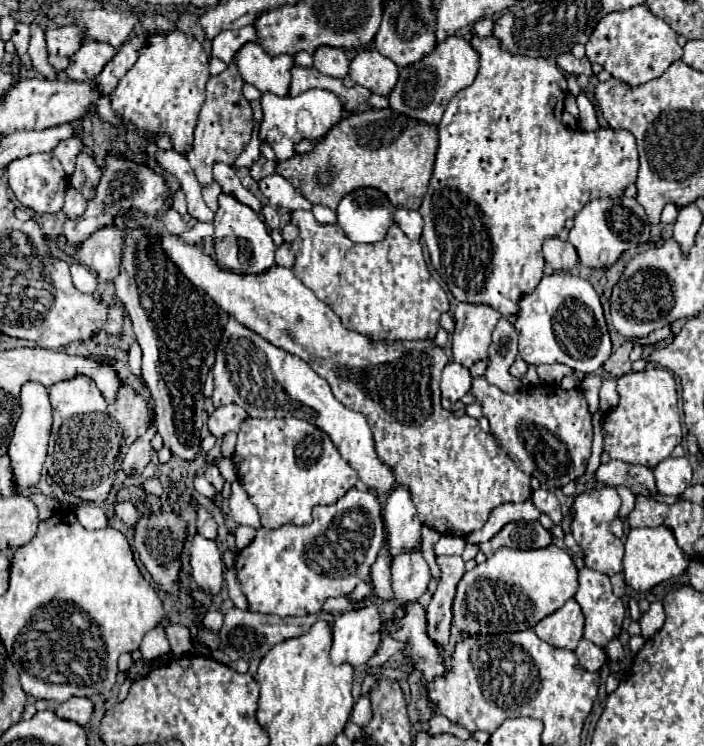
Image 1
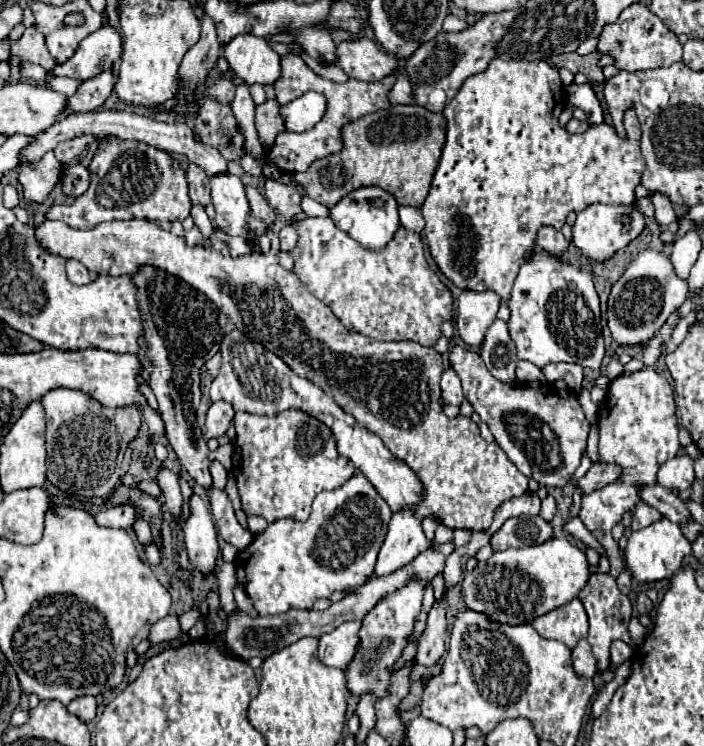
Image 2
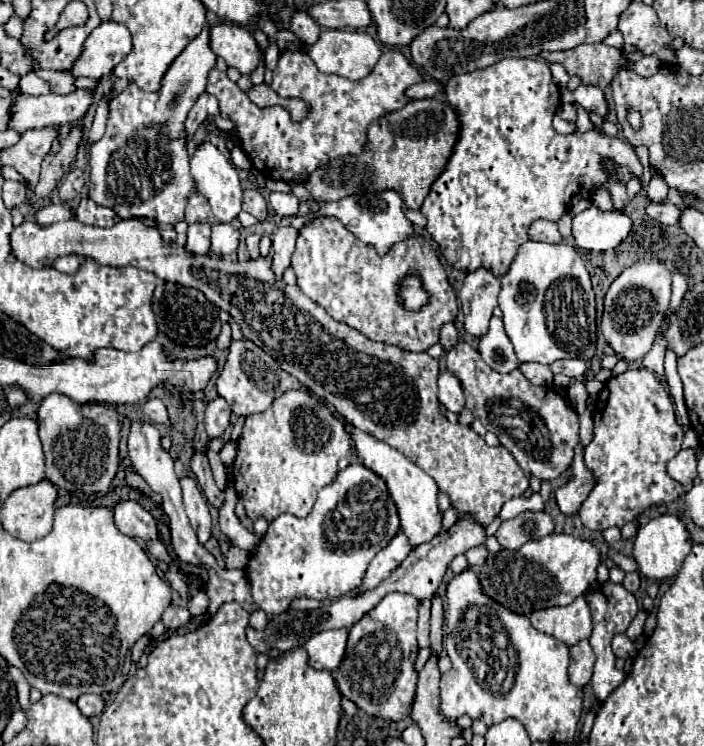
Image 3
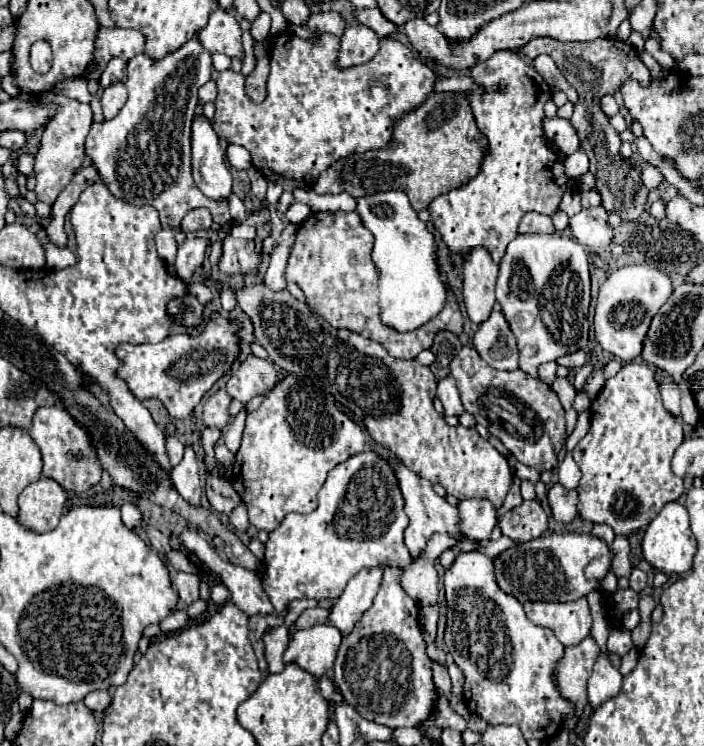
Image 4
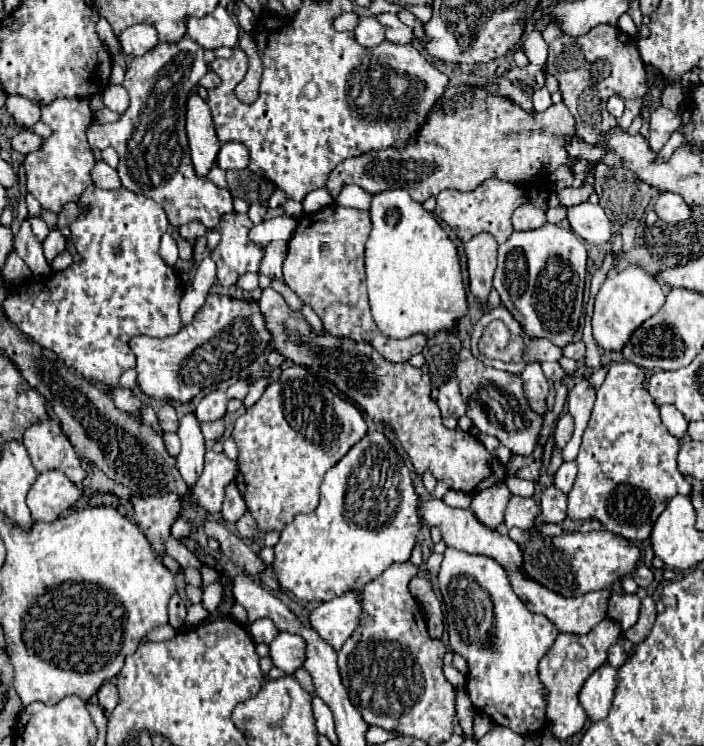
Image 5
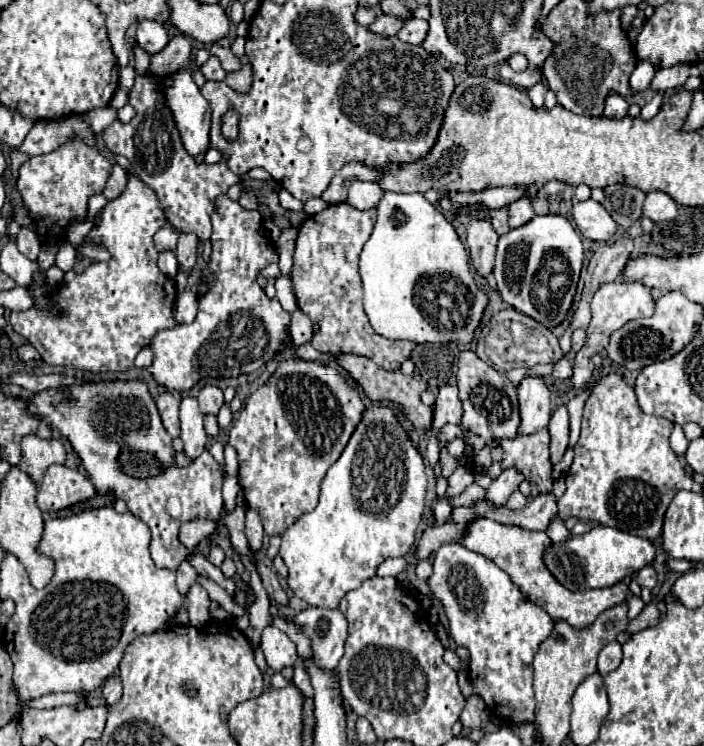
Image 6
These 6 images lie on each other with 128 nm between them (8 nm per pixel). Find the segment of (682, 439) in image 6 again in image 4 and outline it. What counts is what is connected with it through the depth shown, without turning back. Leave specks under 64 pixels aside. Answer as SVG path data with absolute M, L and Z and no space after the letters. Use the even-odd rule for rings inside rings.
M660 372L660 394L664 400L664 408L672 412L674 416L680 416L680 392L674 384L674 378L668 376L668 372Z

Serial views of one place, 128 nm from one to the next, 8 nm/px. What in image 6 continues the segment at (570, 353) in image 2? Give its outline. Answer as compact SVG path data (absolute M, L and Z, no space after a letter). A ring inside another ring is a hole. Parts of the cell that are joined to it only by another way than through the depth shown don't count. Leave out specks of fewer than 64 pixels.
M560 214L536 216L528 224L500 236L494 278L502 300L546 328L562 324L574 302L584 260L584 246L572 224ZM526 376L518 386L520 400L520 434L532 434L548 426L552 408L550 408L550 390L540 376Z

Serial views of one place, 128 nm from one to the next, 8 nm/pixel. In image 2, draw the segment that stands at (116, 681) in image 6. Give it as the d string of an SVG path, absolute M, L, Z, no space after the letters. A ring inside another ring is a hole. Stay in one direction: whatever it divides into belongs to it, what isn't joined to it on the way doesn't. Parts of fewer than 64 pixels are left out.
M80 696L72 700L68 706L68 712L78 716L84 724L88 724L96 716L96 698L94 696Z

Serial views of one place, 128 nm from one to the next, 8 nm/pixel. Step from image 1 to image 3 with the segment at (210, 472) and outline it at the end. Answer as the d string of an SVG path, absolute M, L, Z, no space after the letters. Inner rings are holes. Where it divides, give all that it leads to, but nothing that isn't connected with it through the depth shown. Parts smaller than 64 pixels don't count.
M208 450L206 456L208 456L208 460L210 460L210 466L212 466L212 474L214 474L216 486L218 486L220 490L224 490L224 488L226 488L226 468L224 468L222 460L220 460L218 454L212 452L212 450Z

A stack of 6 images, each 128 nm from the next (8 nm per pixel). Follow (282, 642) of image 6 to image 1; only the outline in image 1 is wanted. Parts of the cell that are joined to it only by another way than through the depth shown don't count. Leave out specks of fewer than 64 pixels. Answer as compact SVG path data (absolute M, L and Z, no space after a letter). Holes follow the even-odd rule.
M376 602L338 616L332 626L334 642L330 660L334 664L348 662L352 666L364 666L380 648L380 624Z

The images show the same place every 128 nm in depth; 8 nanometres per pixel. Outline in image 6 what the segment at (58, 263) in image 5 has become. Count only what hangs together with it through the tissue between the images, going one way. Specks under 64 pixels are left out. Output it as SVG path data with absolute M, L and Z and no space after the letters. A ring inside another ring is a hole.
M62 242L60 244L60 250L56 254L56 266L62 270L62 272L68 272L74 268L74 262L76 262L76 250L70 242Z

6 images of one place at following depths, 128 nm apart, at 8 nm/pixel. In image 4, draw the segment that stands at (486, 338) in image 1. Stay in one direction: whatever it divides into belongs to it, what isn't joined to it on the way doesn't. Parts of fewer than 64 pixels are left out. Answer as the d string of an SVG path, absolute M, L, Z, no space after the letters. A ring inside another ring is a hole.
M484 248L472 250L464 258L464 304L468 318L474 324L482 324L494 306L494 286L498 278L498 266L492 262Z

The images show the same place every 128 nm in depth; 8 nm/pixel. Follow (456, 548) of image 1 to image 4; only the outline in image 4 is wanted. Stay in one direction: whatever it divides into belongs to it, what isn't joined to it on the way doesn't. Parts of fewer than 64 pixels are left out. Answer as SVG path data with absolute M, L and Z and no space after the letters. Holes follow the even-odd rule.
M372 566L358 572L346 586L340 600L330 608L328 624L336 626L342 634L348 634L356 620L372 606L372 600L382 584L384 566Z

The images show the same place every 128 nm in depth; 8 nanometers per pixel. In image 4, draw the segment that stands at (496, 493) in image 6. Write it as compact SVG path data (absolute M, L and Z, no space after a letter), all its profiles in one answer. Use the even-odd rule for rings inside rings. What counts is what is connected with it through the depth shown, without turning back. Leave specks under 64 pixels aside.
M464 500L460 502L460 536L480 542L488 540L492 528L498 522L496 508L488 500Z

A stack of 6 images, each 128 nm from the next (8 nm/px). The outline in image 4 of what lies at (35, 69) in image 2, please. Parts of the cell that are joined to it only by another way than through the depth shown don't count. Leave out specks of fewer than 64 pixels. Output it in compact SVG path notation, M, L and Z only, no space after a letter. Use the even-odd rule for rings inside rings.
M70 78L70 80L60 80L60 82L54 82L52 94L58 94L58 96L66 96L66 98L72 98L72 100L78 100L78 102L88 102L94 110L94 120L96 122L102 122L102 108L100 108L100 100L98 96L90 96L88 94L88 88L86 88L86 80L84 78Z

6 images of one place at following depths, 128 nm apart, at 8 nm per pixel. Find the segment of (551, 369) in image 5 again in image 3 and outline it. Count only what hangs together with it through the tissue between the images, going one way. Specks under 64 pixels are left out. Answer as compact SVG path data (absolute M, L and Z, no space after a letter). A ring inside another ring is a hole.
M524 362L520 364L520 372L536 386L552 388L552 372L544 364L534 364L534 362Z

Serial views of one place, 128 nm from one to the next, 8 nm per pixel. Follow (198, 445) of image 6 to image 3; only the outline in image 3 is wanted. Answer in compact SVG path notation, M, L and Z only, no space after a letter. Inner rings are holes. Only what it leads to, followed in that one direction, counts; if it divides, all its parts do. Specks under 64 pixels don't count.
M182 478L182 494L184 494L184 506L186 506L186 514L188 520L198 536L200 544L206 544L206 540L210 540L212 536L212 518L208 512L208 500L202 494L200 486L196 484L196 480L192 478Z

